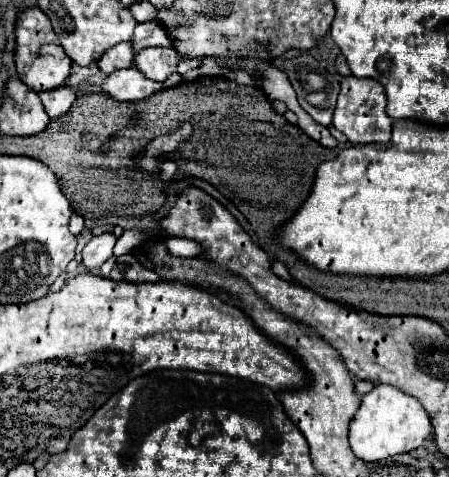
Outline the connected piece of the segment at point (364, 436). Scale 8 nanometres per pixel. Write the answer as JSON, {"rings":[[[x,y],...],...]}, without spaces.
{"rings":[[[375,385],[373,391],[363,395],[361,407],[349,427],[349,443],[353,453],[363,461],[381,461],[397,453],[407,453],[423,445],[433,433],[427,411],[411,395],[401,393],[391,385]]]}

